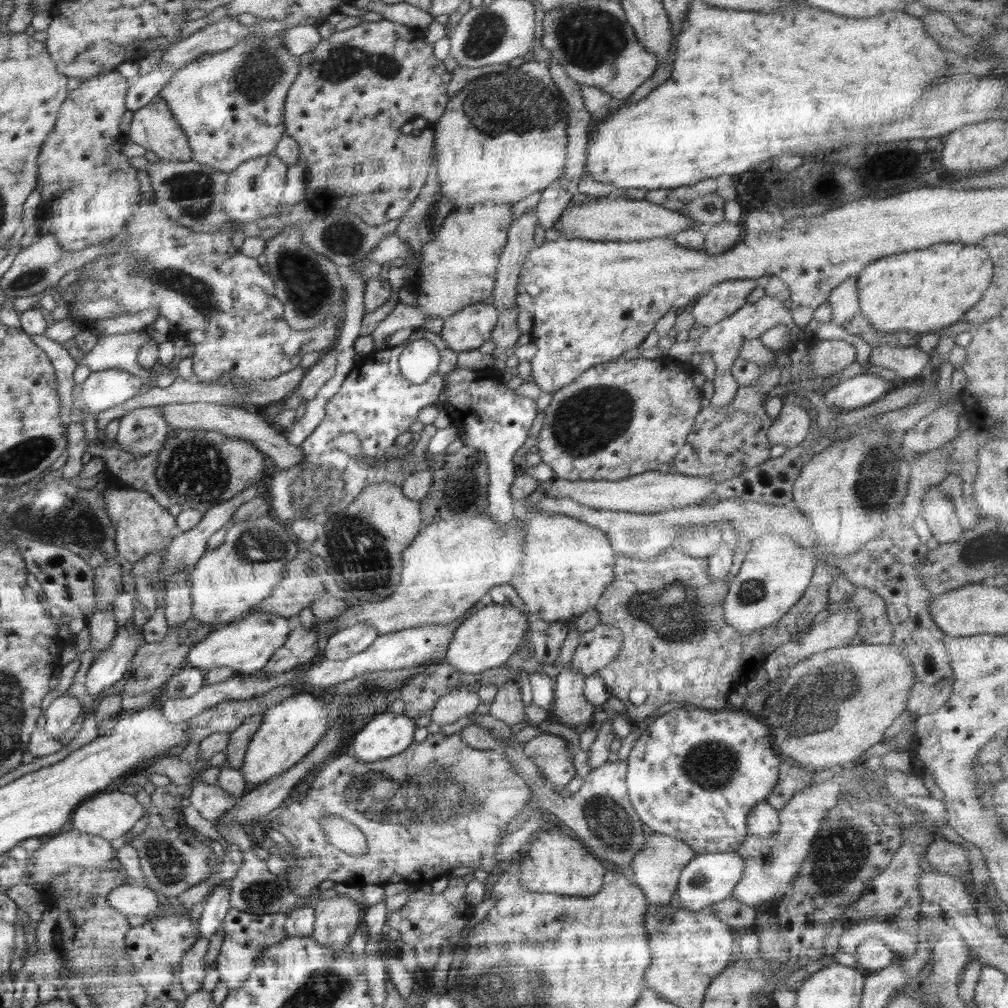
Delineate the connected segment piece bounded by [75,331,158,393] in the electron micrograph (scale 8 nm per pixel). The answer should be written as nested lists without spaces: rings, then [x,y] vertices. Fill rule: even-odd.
[[[145,331],[128,332],[114,335],[104,335],[99,338],[96,346],[86,354],[82,361],[76,361],[75,366],[86,366],[92,372],[100,370],[121,369],[142,379],[142,393],[154,387],[158,374],[151,369],[142,369],[137,362],[138,351],[144,343],[150,341],[150,334]]]

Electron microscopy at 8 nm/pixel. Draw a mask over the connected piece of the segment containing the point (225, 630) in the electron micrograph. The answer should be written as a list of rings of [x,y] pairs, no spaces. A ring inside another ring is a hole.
[[[256,612],[242,620],[234,620],[228,625],[211,631],[198,644],[195,644],[186,655],[184,665],[199,668],[205,672],[218,666],[229,666],[238,674],[256,673],[287,641],[290,628],[288,618],[280,614]]]

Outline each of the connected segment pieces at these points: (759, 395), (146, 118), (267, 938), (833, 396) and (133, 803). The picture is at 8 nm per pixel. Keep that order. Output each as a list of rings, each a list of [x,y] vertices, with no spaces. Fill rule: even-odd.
[[[774,366],[770,372],[759,376],[754,384],[740,387],[730,405],[722,409],[704,405],[696,415],[693,431],[672,461],[676,472],[721,482],[771,459],[767,432],[774,420],[764,410],[764,404],[768,399],[766,393],[779,385],[780,375],[780,368]]]
[[[154,97],[150,104],[134,111],[133,120],[130,124],[129,138],[134,144],[154,152],[160,161],[188,162],[191,159],[192,151],[186,133],[178,126],[174,115],[163,98]]]
[[[235,908],[228,909],[222,924],[225,930],[224,941],[216,958],[216,972],[219,974],[219,980],[225,982],[230,991],[236,990],[249,977],[263,950],[288,938],[285,931],[286,917],[286,913],[255,915]]]
[[[862,373],[838,384],[825,394],[826,402],[832,409],[848,412],[866,407],[895,389],[893,382],[874,374]]]
[[[118,790],[90,798],[71,818],[72,828],[112,841],[124,836],[146,815],[134,795]]]

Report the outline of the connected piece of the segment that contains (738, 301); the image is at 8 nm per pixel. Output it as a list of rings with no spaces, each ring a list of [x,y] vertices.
[[[734,279],[715,284],[692,306],[695,322],[708,327],[729,318],[747,303],[748,294],[757,288],[756,279]]]

